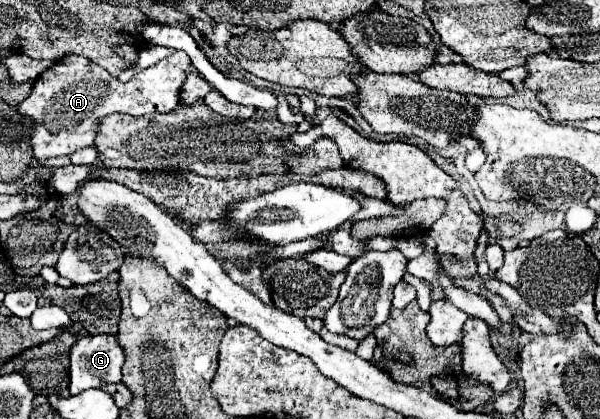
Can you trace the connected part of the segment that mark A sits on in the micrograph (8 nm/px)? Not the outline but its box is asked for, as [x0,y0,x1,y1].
[19,51,191,159]

